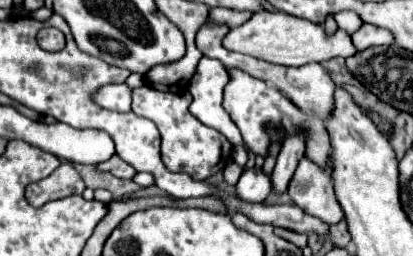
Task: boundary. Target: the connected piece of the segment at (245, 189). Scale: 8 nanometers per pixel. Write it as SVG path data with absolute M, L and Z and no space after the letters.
M261 168L245 170L235 186L235 194L243 202L263 202L271 194L271 180Z

